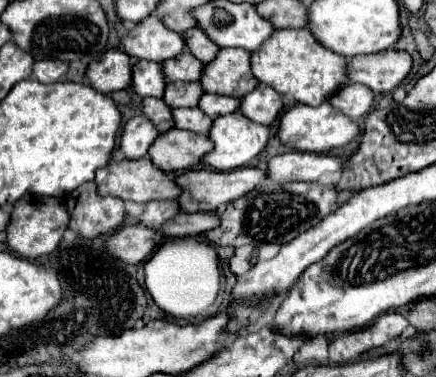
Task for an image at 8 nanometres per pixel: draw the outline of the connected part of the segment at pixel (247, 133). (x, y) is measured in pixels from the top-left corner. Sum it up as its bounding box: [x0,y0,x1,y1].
[201,112,269,172]

